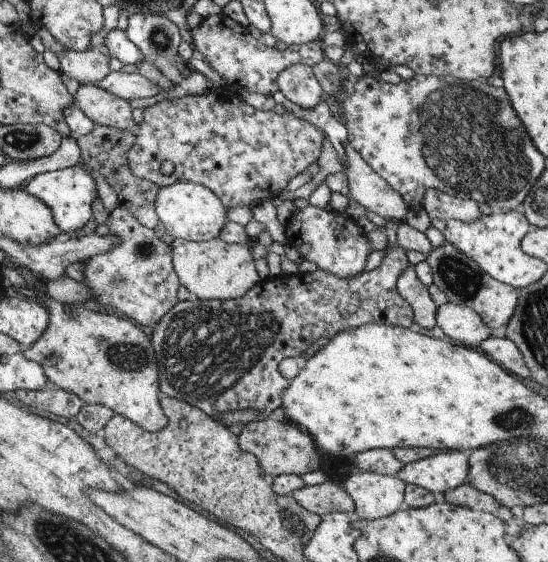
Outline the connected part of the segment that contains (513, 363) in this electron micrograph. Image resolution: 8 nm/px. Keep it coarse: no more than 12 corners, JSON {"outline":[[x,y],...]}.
{"outline":[[492,336],[477,349],[505,371],[523,379],[529,369],[507,337]]}

